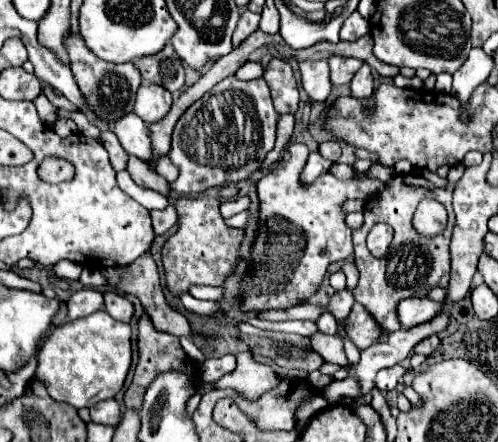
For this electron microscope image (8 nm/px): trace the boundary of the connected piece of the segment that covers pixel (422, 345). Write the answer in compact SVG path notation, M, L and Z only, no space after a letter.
M429 336L429 338L425 338L423 342L419 342L413 350L417 352L417 354L423 354L423 356L429 356L429 354L433 354L433 350L439 346L439 338L437 336Z

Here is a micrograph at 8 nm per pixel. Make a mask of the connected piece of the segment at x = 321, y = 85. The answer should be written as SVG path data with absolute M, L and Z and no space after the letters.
M303 60L299 62L302 85L315 102L325 102L331 92L331 80L329 80L329 68L327 60Z

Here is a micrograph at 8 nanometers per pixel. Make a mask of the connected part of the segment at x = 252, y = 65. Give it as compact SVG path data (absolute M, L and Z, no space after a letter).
M245 62L237 74L235 74L239 80L255 80L255 78L261 78L263 76L263 66L261 62Z

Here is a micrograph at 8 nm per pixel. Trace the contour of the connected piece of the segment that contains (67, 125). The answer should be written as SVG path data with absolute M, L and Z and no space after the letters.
M57 118L57 122L53 124L53 130L61 136L61 138L67 138L69 134L75 134L77 132L77 126L71 118Z

